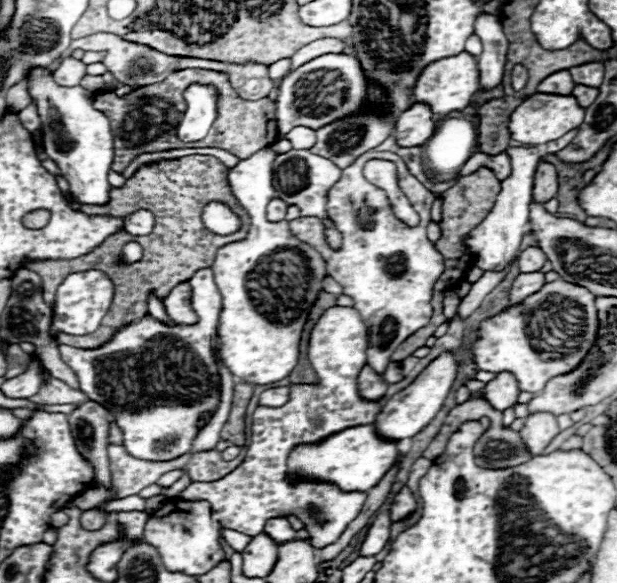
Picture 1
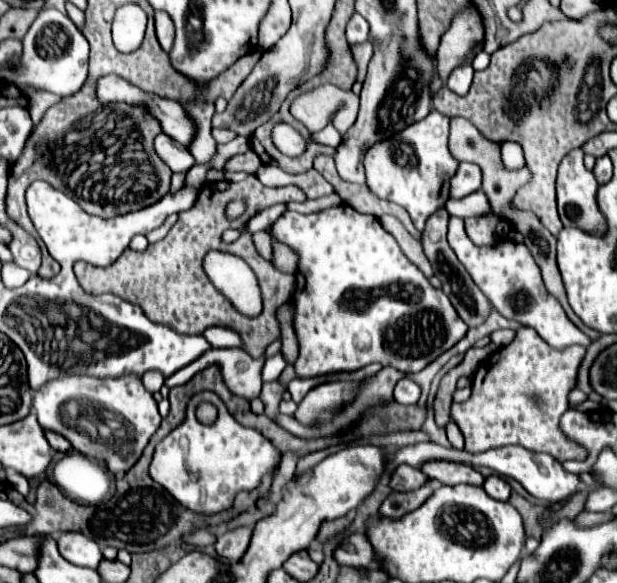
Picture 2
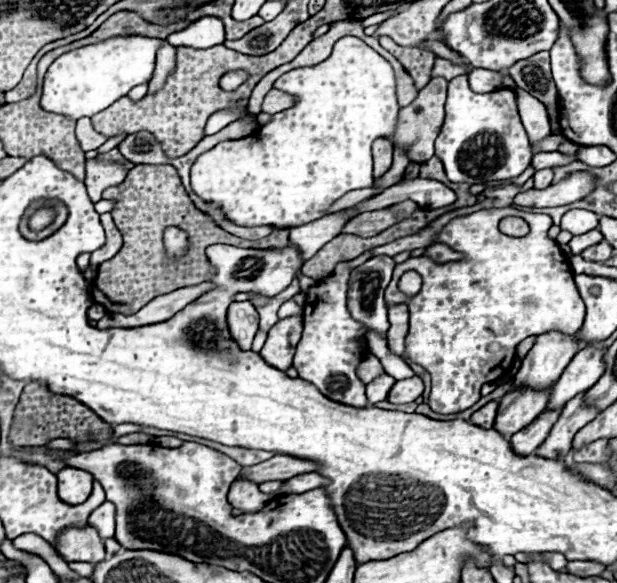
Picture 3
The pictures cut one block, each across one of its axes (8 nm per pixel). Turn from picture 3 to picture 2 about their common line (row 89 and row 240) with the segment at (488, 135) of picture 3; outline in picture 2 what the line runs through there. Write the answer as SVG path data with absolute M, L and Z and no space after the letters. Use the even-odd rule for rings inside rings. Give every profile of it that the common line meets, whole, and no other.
M450 218L448 226L448 242L458 260L464 264L468 274L472 276L474 284L484 292L490 304L508 320L516 320L522 326L534 328L544 342L548 342L556 350L564 350L572 344L580 344L588 348L592 340L580 332L566 316L562 306L548 294L544 282L540 278L540 270L528 252L526 246L510 240L500 240L492 248L478 248L464 232L464 220Z

